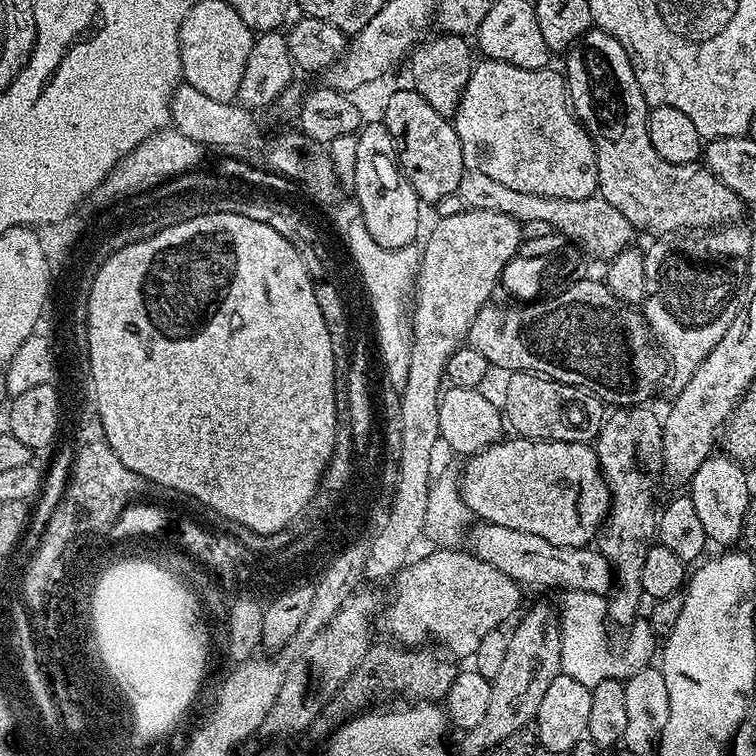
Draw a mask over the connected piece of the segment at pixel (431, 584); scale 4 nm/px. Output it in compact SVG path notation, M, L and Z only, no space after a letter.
M457 550L456 558L442 562L436 553L434 560L420 561L420 566L409 563L396 573L392 601L382 608L382 624L384 620L384 628L393 641L420 646L430 642L426 640L437 640L453 652L453 657L472 658L490 630L507 625L507 620L521 611L522 588L515 580L502 574L502 570L494 570L490 562L482 562L471 551Z

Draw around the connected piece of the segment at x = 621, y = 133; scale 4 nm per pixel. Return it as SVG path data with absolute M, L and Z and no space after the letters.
M593 27L584 33L566 53L563 71L566 73L568 98L576 119L596 146L598 162L598 182L600 199L610 202L614 210L619 210L631 222L633 229L652 234L680 234L685 230L711 230L717 226L735 224L746 211L746 205L730 186L723 184L703 163L675 164L666 162L658 150L650 143L646 98L634 78L634 70L622 42L608 32Z

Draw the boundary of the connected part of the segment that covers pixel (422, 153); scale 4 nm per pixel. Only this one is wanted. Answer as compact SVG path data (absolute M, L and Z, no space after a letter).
M415 90L408 92L396 92L388 100L388 105L384 108L382 123L388 127L392 139L396 141L398 153L398 163L404 177L410 182L410 186L418 194L418 198L425 205L434 206L442 198L457 195L460 191L462 174L466 171L464 159L462 158L462 142L458 142L456 125L449 117L438 114L422 94Z

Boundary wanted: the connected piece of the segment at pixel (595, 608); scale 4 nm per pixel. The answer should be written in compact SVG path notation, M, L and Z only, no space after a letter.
M565 591L558 603L560 617L560 637L562 638L562 658L560 666L563 675L582 682L582 686L592 689L604 679L627 678L638 674L638 670L649 667L658 652L658 636L653 632L647 619L640 618L627 629L628 645L624 648L624 656L615 656L608 649L607 601L604 596L589 592Z

